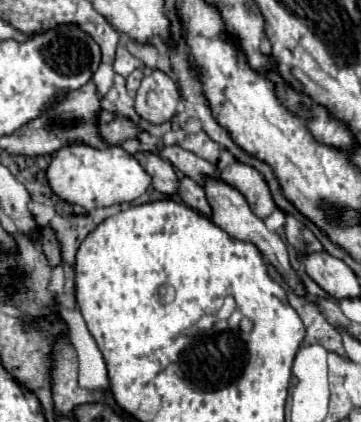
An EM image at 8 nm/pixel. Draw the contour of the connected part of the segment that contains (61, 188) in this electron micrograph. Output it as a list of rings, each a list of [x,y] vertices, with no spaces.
[[[66,145],[50,163],[48,181],[52,191],[64,201],[80,205],[86,211],[94,211],[98,207],[110,207],[116,203],[132,203],[146,193],[152,177],[140,165],[140,161],[120,145],[106,145],[104,149],[90,145]]]

